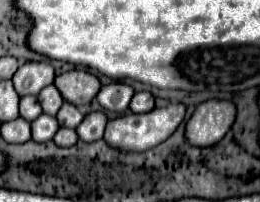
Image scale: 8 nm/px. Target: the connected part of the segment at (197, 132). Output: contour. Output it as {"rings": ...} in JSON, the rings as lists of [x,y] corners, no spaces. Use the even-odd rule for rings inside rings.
{"rings":[[[209,99],[197,105],[187,123],[187,139],[195,147],[215,145],[225,137],[237,117],[237,107],[225,99]]]}

